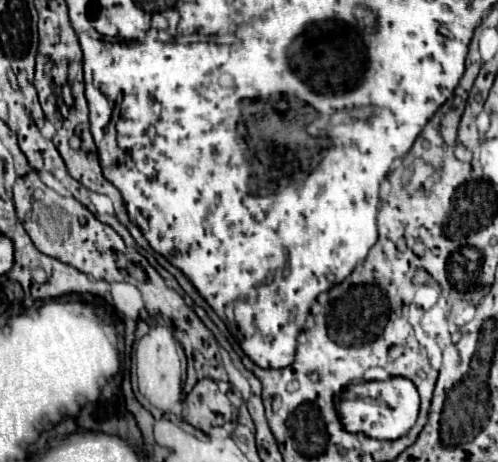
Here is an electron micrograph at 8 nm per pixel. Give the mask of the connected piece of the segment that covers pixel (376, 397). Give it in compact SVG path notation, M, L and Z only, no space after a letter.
M394 376L384 382L362 382L348 386L338 396L338 410L342 412L344 428L350 432L362 432L366 436L372 436L376 440L396 440L414 426L418 418L420 408L420 396L416 386L402 378Z

